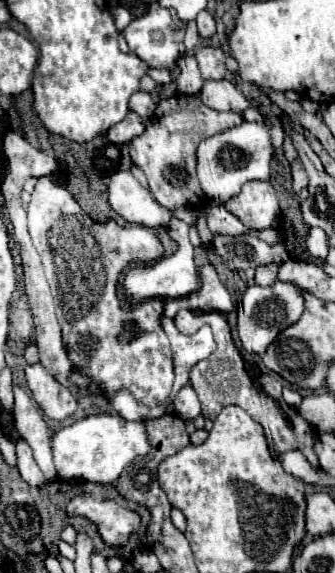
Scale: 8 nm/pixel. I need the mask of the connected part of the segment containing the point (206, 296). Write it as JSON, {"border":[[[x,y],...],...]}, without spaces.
{"border":[[[201,266],[199,276],[201,276],[199,290],[191,292],[189,296],[183,296],[183,298],[167,298],[165,300],[165,308],[163,308],[165,316],[175,318],[175,314],[181,308],[187,308],[187,310],[199,308],[203,312],[223,312],[223,314],[229,314],[235,308],[231,294],[217,278],[217,272],[213,266]]]}

